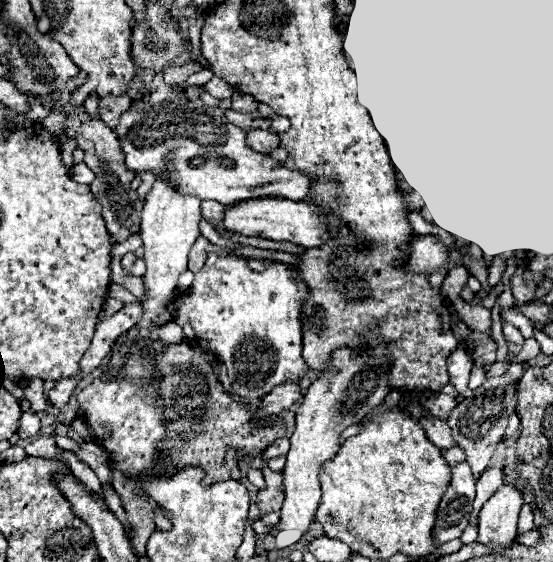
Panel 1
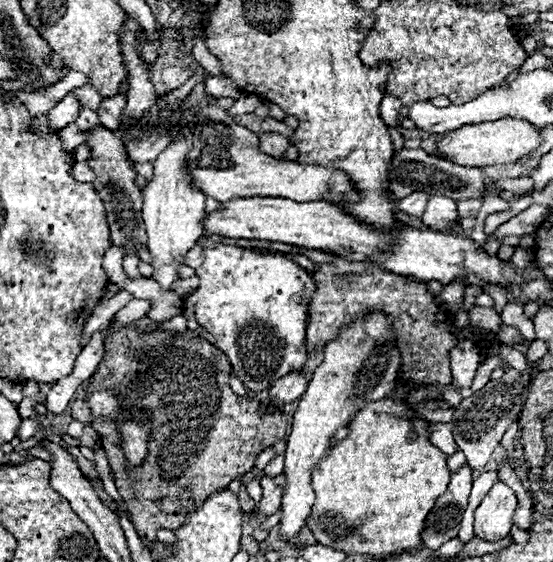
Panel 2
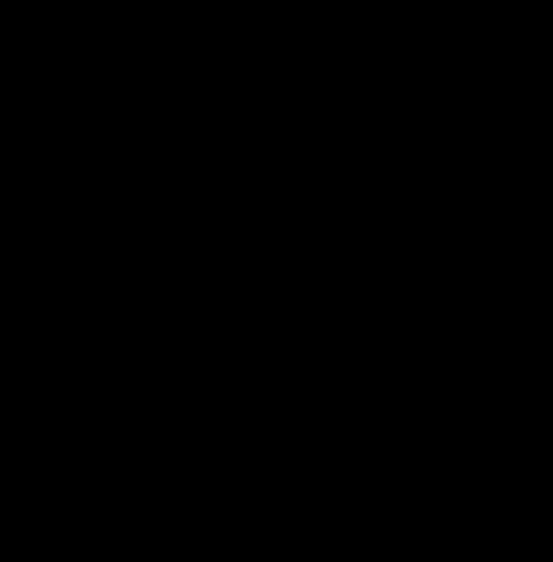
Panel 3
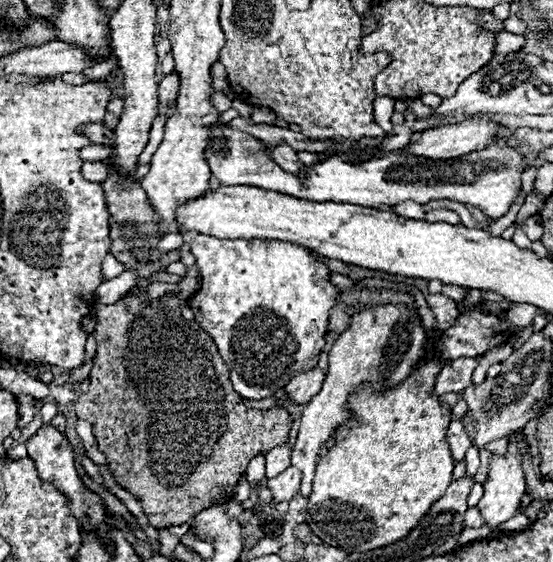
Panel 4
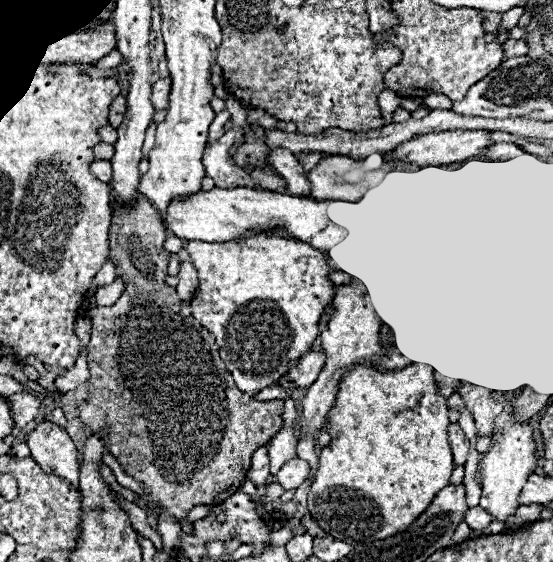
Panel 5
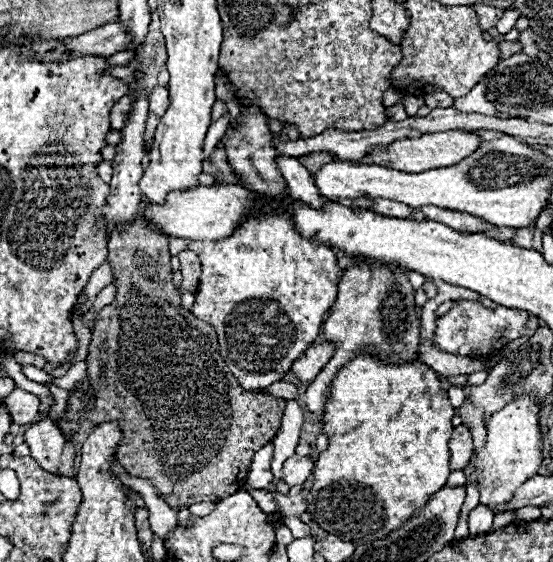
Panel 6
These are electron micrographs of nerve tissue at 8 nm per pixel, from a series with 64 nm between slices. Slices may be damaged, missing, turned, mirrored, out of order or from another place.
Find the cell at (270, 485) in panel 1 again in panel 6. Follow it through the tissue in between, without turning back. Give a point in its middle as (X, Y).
(297, 468)

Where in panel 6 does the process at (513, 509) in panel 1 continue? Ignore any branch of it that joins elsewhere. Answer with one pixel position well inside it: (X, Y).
(513, 454)

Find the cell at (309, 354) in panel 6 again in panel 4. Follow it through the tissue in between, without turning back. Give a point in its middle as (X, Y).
(302, 388)

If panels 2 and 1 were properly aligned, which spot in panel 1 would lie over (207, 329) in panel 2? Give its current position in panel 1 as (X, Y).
(202, 335)

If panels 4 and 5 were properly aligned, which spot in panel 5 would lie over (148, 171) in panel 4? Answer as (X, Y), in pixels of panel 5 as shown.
(147, 173)

